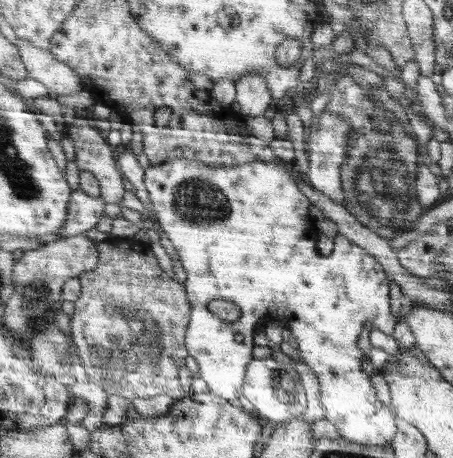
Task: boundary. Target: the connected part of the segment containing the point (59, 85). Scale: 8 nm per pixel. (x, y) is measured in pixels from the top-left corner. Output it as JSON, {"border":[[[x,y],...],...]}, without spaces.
{"border":[[[18,37],[18,47],[30,76],[42,82],[49,90],[65,96],[73,96],[85,90],[82,75],[51,51],[21,37]]]}

